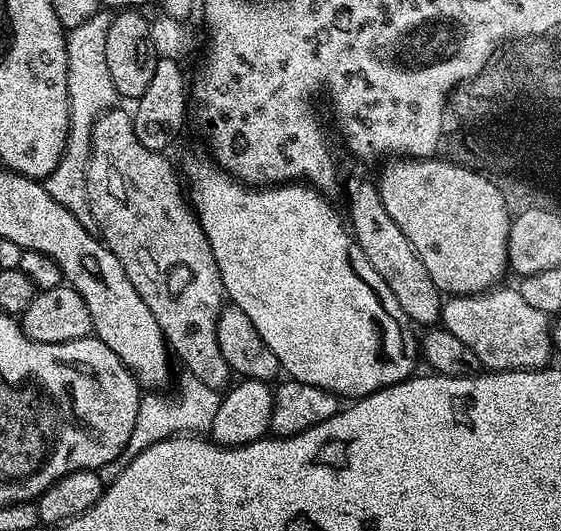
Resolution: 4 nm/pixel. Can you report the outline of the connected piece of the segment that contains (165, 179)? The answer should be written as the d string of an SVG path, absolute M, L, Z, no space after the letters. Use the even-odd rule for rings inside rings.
M116 107L102 113L93 127L91 158L87 168L89 207L103 244L117 255L117 259L121 259L121 267L125 267L129 283L133 283L137 295L145 299L145 307L153 311L153 319L157 319L157 327L161 327L178 364L180 361L187 368L184 370L190 376L201 379L201 383L222 390L232 380L233 374L221 355L221 347L217 347L217 319L225 304L221 271L217 271L213 247L209 247L209 239L189 204L184 182L167 156L166 152L158 153L149 151L149 147L141 147L141 139L137 139L137 131L133 127L133 116L128 110L126 113L122 107Z

